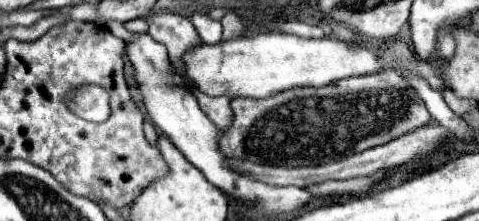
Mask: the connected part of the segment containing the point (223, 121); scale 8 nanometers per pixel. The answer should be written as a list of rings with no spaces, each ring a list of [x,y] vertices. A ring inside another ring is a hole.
[[[198,89],[192,91],[200,103],[200,109],[210,117],[210,121],[214,121],[214,125],[218,127],[220,133],[224,133],[230,123],[232,123],[232,109],[230,109],[230,101],[232,97],[228,99],[228,95],[220,95],[220,97],[210,97],[210,95],[204,95],[200,93]]]

